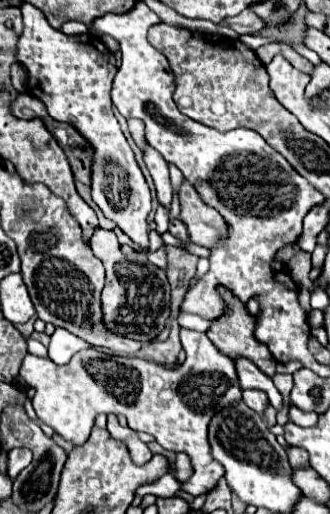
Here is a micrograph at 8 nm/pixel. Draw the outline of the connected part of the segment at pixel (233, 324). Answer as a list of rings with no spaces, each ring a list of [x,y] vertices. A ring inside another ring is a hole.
[[[219,288],[219,292],[221,292],[223,300],[227,302],[227,314],[221,316],[219,320],[215,320],[215,322],[211,324],[211,328],[207,330],[207,338],[215,344],[215,348],[217,348],[221,354],[225,354],[225,356],[229,356],[229,358],[245,356],[245,358],[251,360],[261,372],[265,372],[267,376],[273,376],[273,374],[275,374],[275,366],[277,366],[277,362],[273,362],[273,356],[269,354],[267,346],[263,346],[261,342],[257,342],[255,336],[253,336],[255,316],[247,314],[247,308],[245,308],[245,306],[243,306],[243,304],[229,292],[229,290]]]

